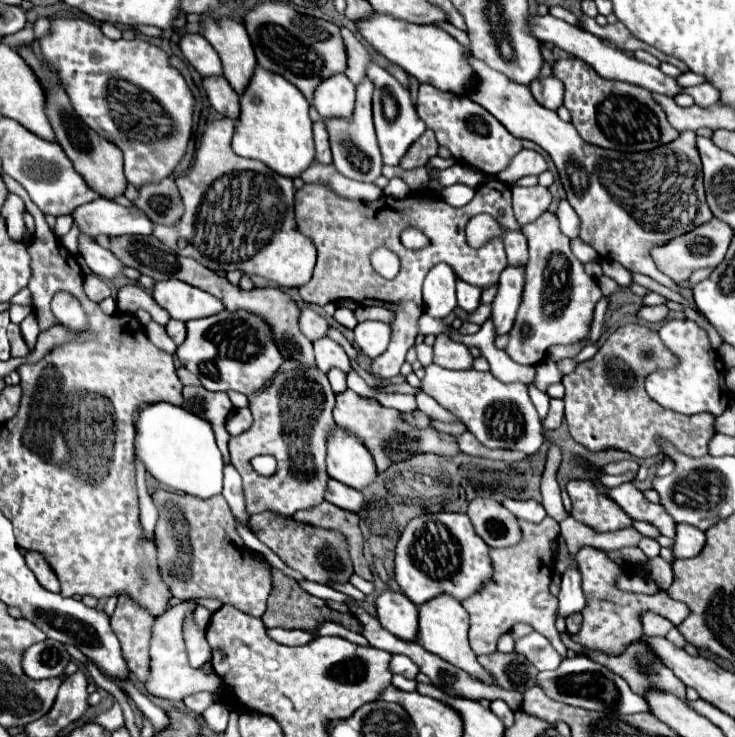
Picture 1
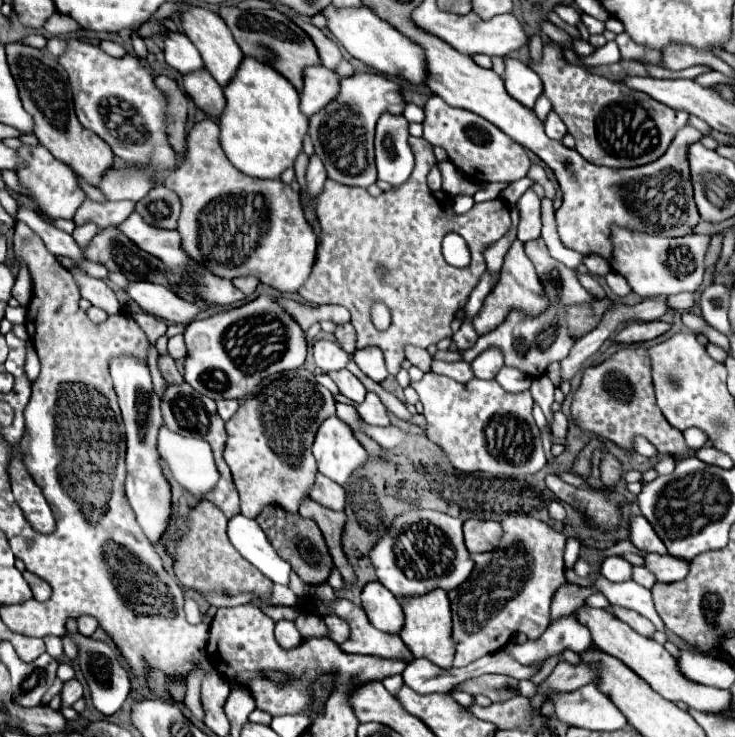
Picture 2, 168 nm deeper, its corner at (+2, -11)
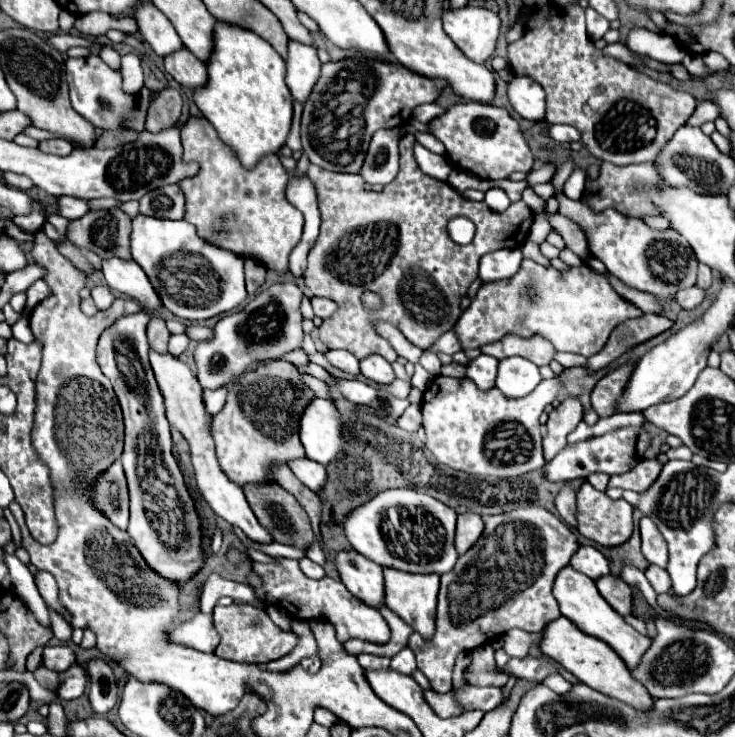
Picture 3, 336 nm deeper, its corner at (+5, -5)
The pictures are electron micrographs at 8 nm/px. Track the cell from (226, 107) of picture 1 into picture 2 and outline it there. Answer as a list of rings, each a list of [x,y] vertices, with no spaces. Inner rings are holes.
[[[191,71],[183,75],[183,87],[193,103],[211,117],[219,117],[225,109],[225,95],[223,87],[209,75],[209,71]]]

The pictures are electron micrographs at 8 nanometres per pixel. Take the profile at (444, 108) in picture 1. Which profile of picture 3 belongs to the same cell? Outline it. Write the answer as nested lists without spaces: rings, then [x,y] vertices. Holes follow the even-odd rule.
[[[456,103],[442,115],[428,123],[434,137],[446,147],[446,157],[452,167],[468,171],[480,179],[506,179],[514,171],[528,173],[532,169],[532,153],[518,123],[508,115],[506,109],[482,103]]]

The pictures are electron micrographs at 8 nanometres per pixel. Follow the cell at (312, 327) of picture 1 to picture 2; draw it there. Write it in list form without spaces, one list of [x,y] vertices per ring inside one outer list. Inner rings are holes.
[[[315,341],[313,357],[315,357],[315,365],[323,371],[341,371],[347,367],[347,363],[351,359],[351,355],[347,355],[333,341]]]

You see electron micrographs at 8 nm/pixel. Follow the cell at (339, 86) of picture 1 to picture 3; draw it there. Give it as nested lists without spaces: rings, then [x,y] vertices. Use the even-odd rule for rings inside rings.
[[[298,41],[288,43],[288,59],[286,59],[286,85],[294,101],[304,103],[310,97],[314,83],[318,81],[322,71],[322,63],[316,55],[316,49]]]

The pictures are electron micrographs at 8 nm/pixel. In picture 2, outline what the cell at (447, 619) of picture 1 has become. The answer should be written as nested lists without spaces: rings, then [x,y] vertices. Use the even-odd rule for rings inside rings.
[[[433,589],[427,595],[419,597],[407,597],[401,601],[403,607],[403,629],[401,629],[401,639],[413,653],[413,657],[425,657],[437,667],[449,669],[453,663],[453,639],[449,639],[451,631],[451,611],[449,611],[449,599],[443,589]]]

